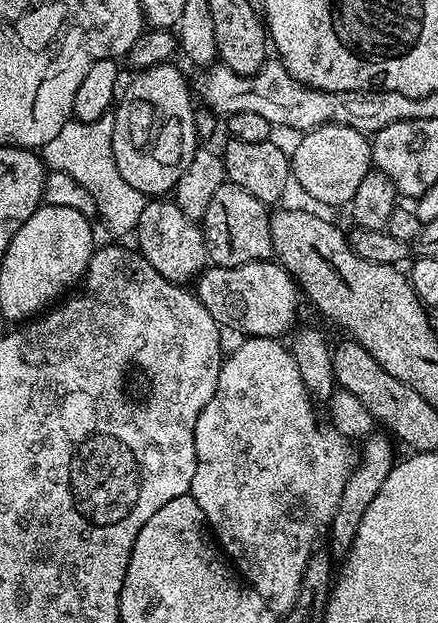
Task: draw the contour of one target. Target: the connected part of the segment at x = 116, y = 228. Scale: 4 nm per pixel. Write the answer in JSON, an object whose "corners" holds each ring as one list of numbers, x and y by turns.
{"corners":[[114,112,101,115,93,123,81,123,70,120,57,131,57,136,49,139,41,150,44,166,48,170,64,172,75,179,92,196,97,217,103,220,103,225,112,233,112,238,123,239,126,233,134,234,139,228,141,211,145,211,148,194,137,191,121,179,121,171,117,171,117,163,113,159,113,127]]}

